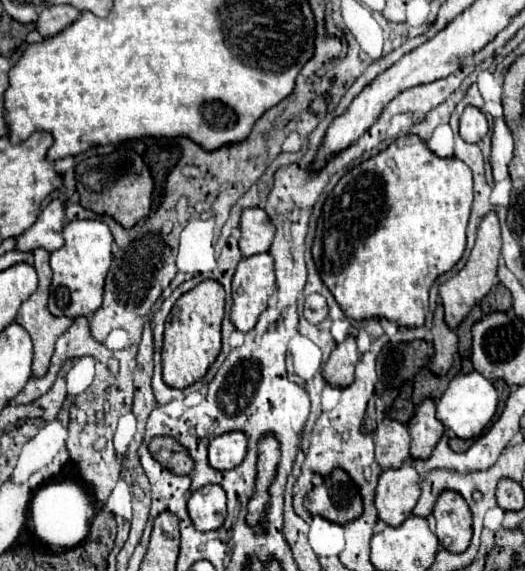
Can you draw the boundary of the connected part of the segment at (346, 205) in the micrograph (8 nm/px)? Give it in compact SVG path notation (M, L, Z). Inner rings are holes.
M408 133L400 139L396 139L394 143L390 143L378 155L374 155L368 161L362 161L360 165L346 171L346 175L336 183L334 191L328 195L328 199L324 203L324 211L322 211L322 227L318 227L316 237L314 237L314 245L312 245L312 255L314 255L316 267L320 271L320 277L326 283L326 287L332 291L332 295L336 297L342 311L356 321L368 319L368 317L376 317L376 319L386 317L390 321L396 321L400 327L420 327L420 325L424 325L424 317L428 313L428 289L430 289L430 285L436 281L436 277L450 271L460 261L460 257L464 253L470 207L472 207L472 171L470 171L470 167L456 157L442 159L442 157L434 155L418 135Z

